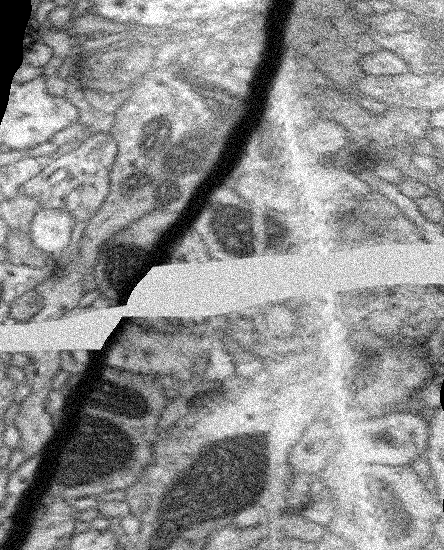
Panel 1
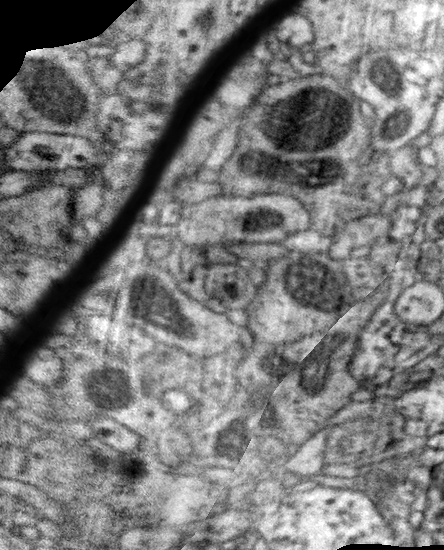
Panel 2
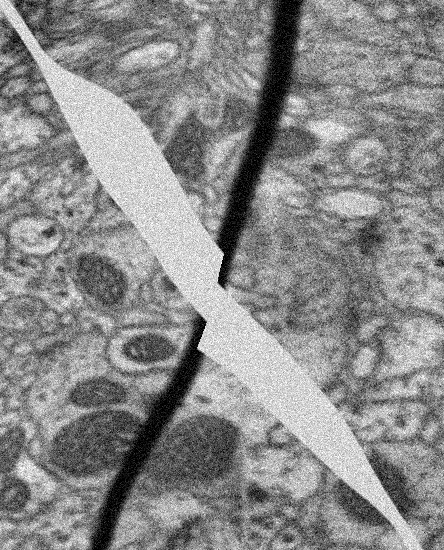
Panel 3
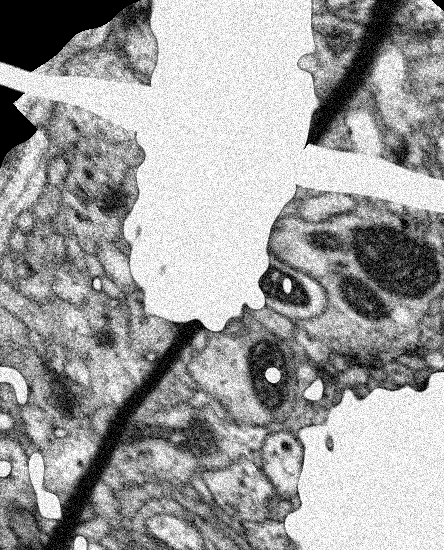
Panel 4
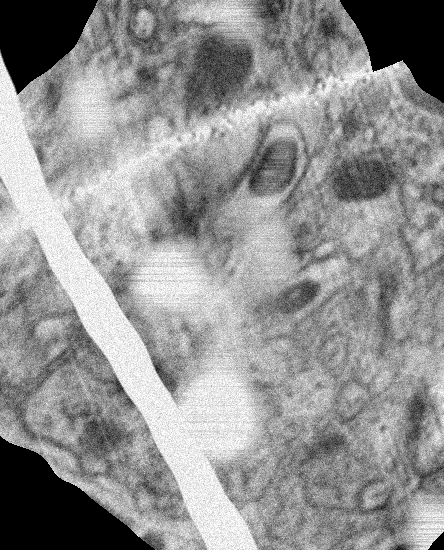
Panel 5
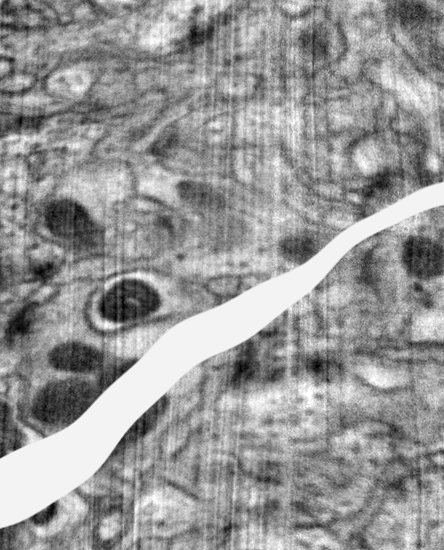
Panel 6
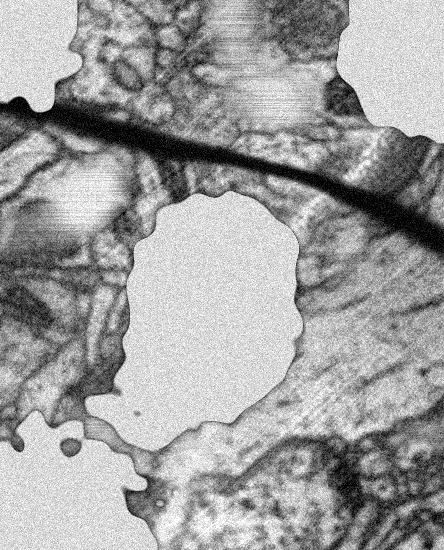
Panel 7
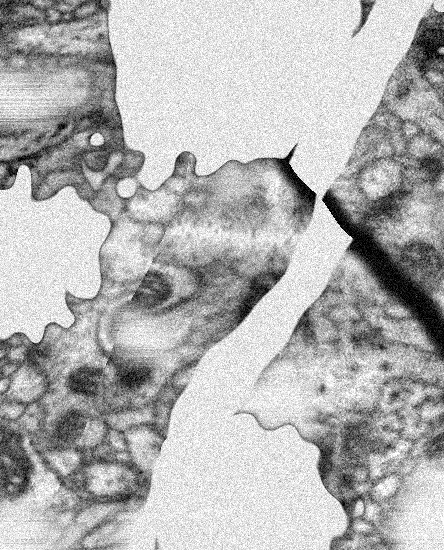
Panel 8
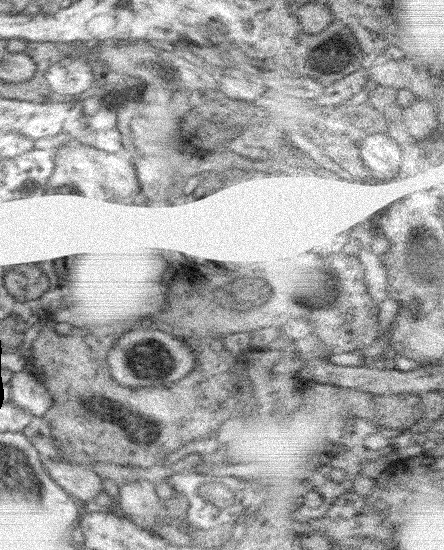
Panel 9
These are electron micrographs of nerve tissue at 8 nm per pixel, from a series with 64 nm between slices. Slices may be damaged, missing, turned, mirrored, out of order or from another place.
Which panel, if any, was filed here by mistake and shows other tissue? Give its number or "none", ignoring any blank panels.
7

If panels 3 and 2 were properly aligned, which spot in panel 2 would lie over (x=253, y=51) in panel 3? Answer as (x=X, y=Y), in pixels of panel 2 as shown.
(x=250, y=474)

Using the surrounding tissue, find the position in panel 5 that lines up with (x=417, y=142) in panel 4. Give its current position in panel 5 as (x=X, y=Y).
(x=138, y=57)

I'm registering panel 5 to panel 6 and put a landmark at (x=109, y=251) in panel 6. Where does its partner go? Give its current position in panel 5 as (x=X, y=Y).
(x=321, y=188)

